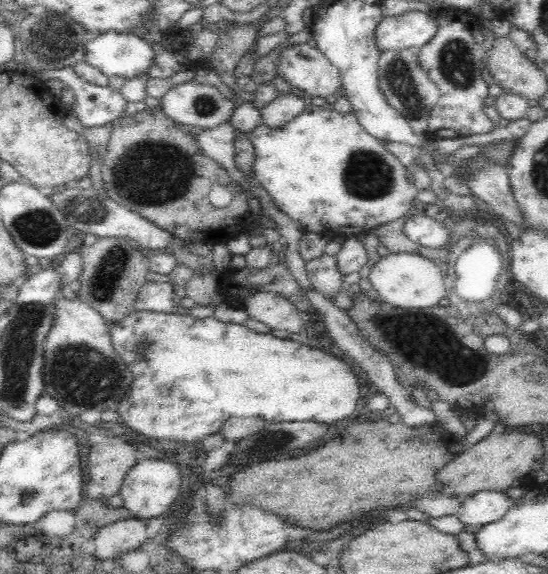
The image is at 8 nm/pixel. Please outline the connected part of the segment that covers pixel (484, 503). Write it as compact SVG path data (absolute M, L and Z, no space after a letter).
M477 491L468 495L456 513L459 520L465 525L484 526L487 523L499 521L514 503L505 492L499 491Z

